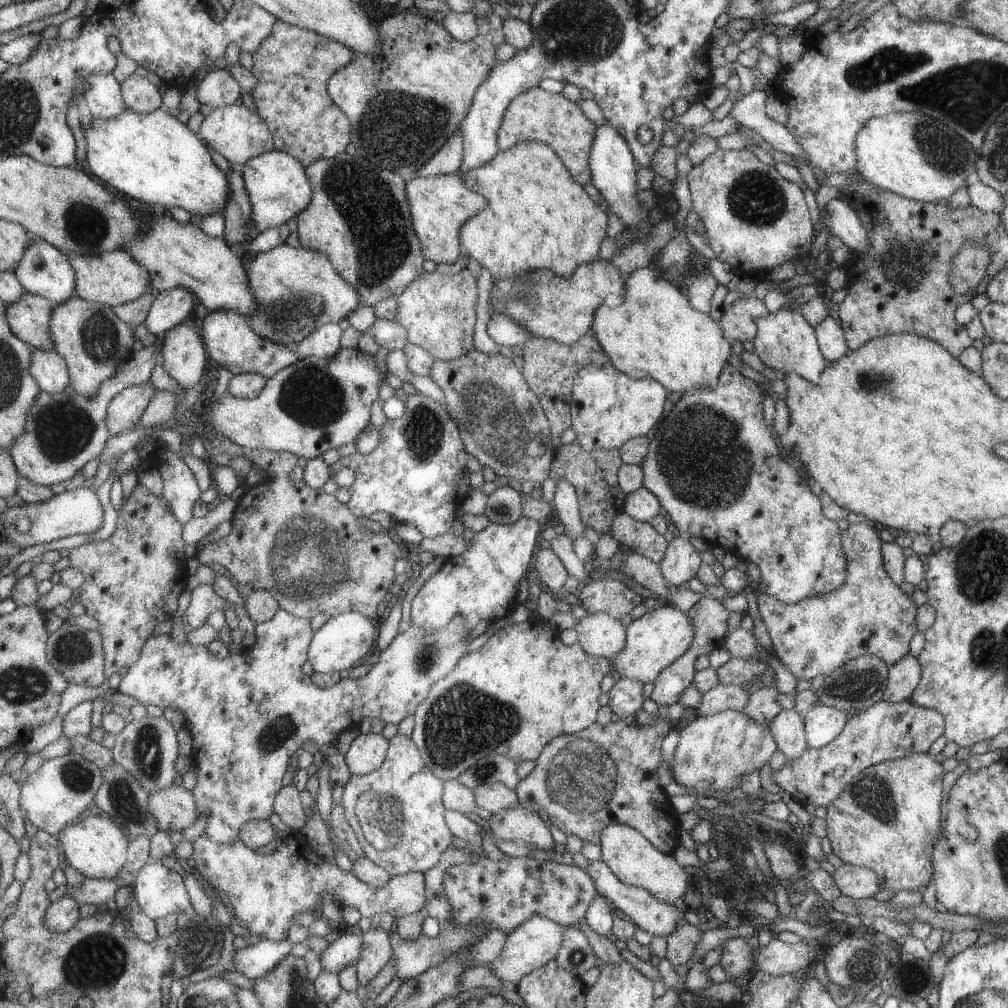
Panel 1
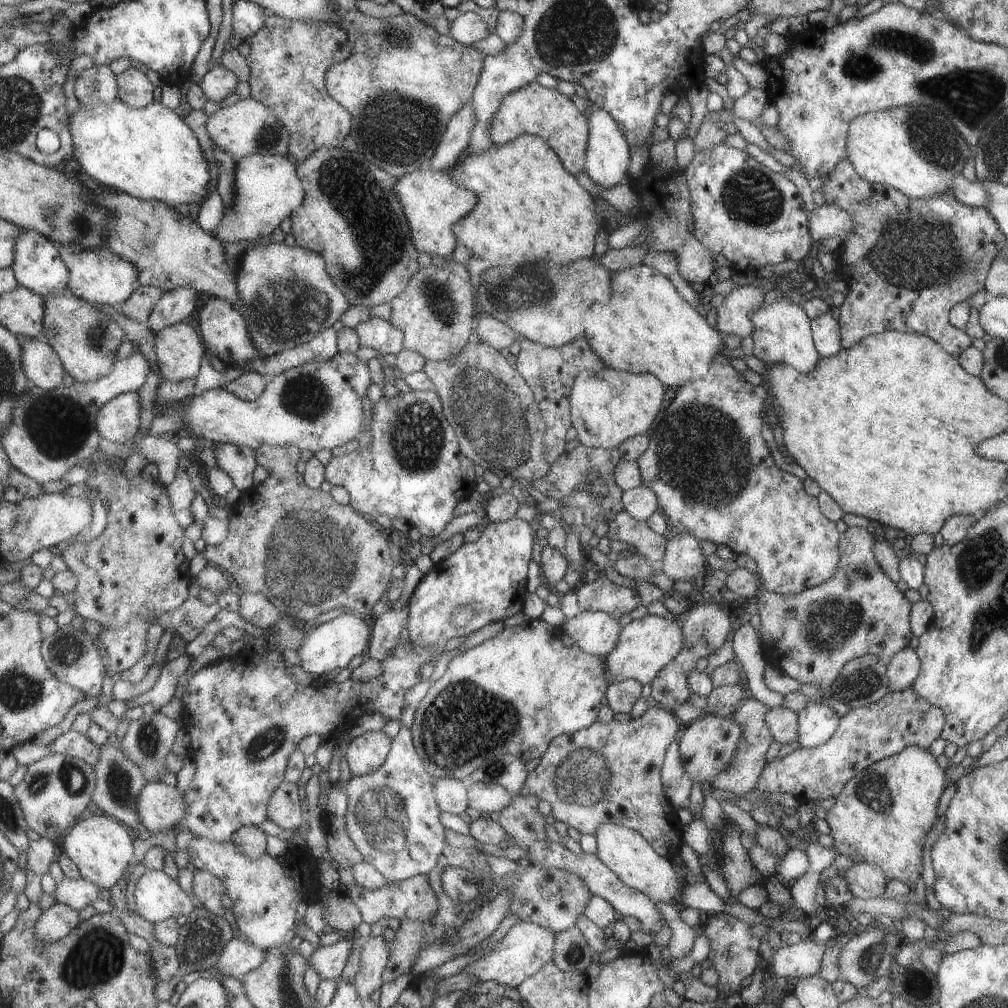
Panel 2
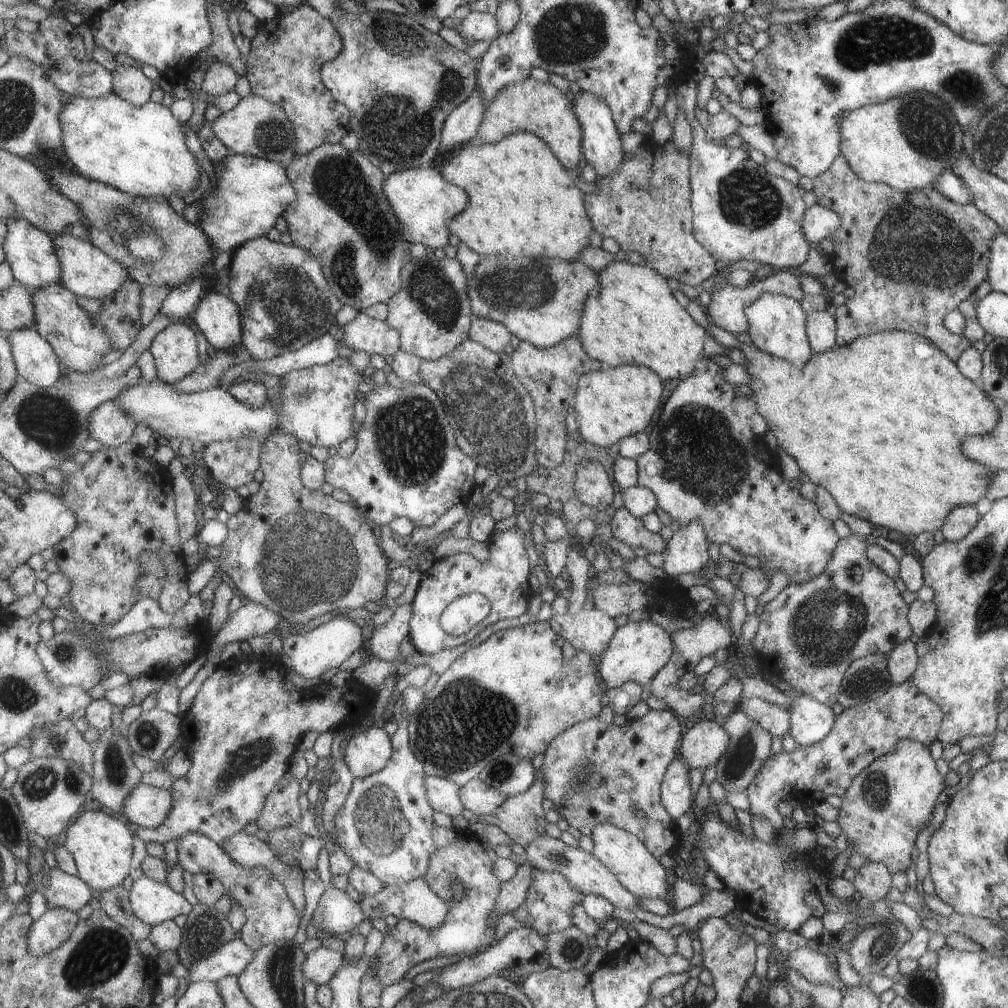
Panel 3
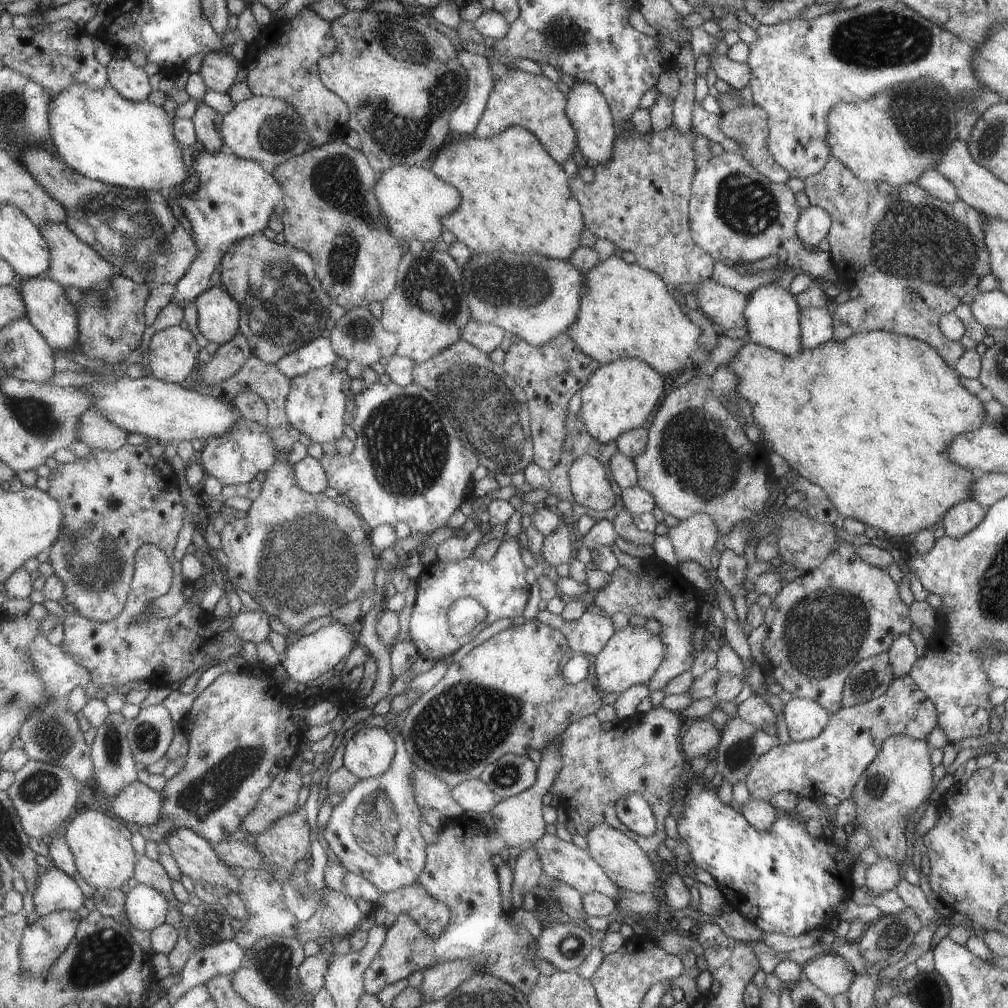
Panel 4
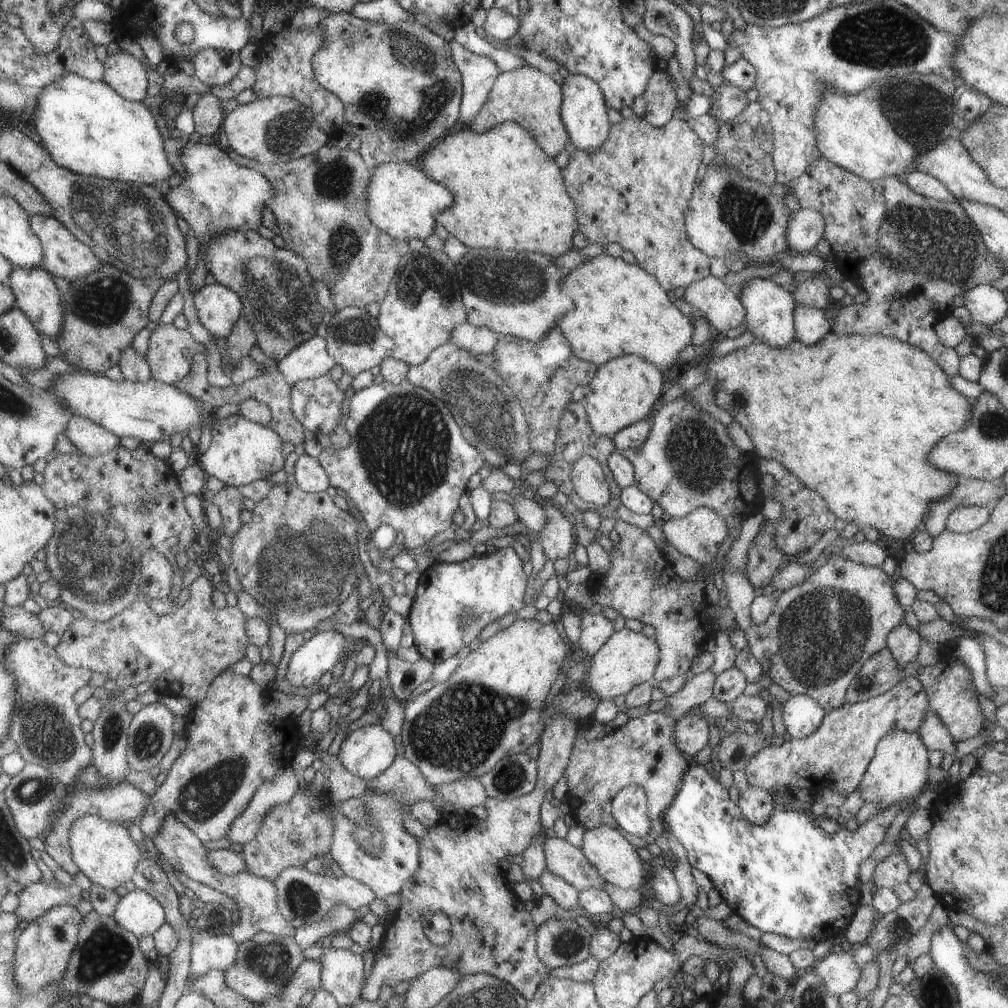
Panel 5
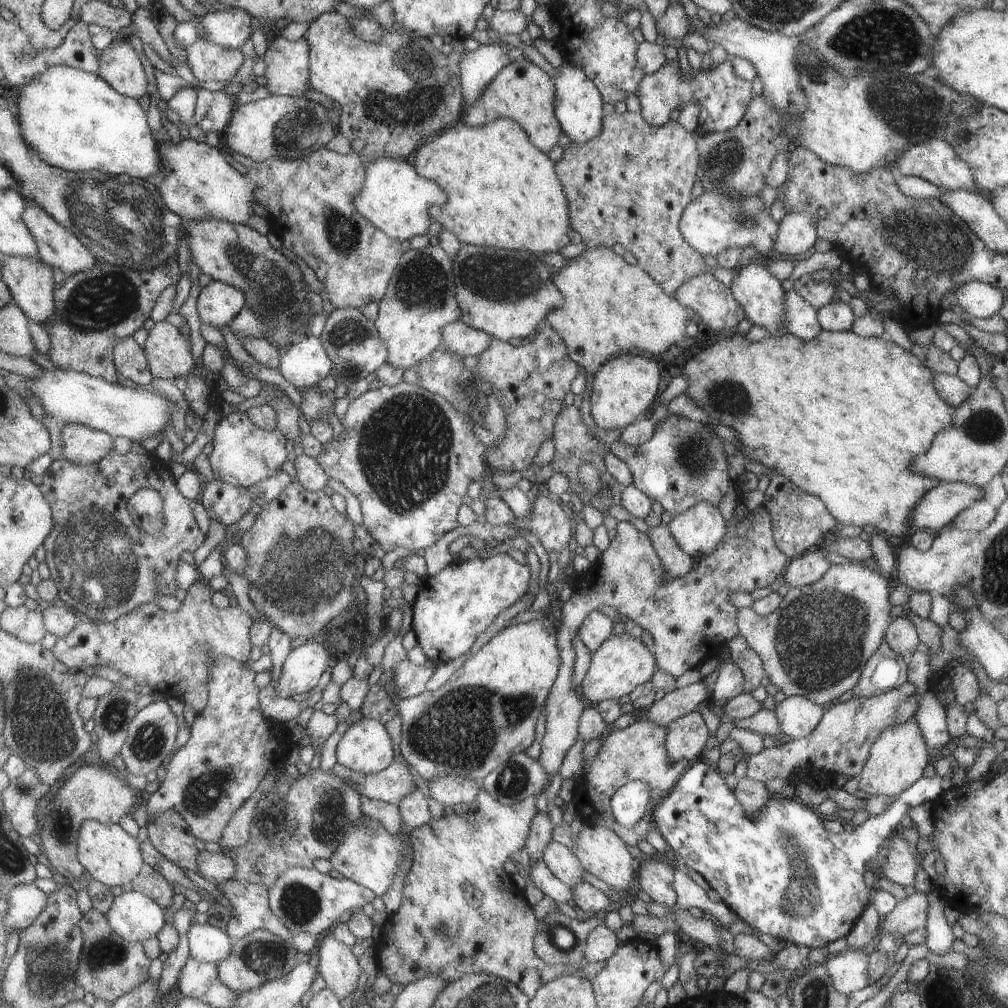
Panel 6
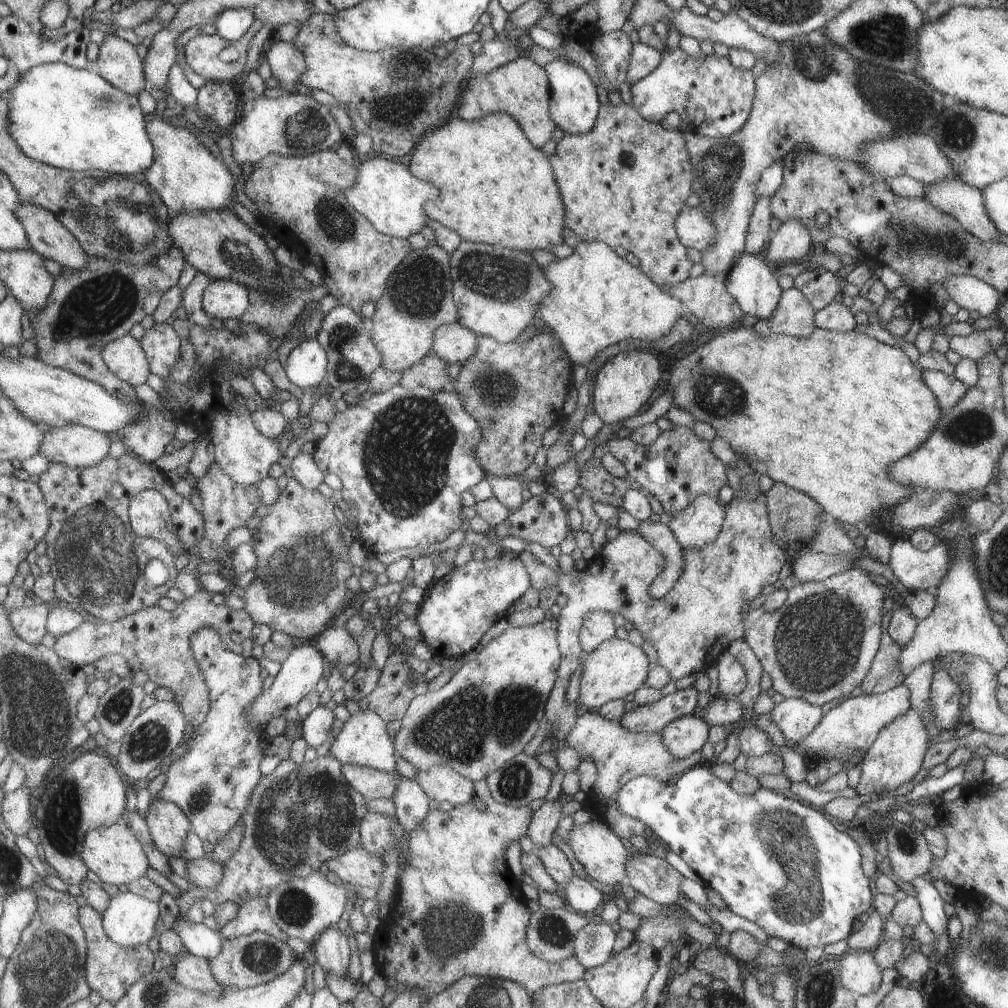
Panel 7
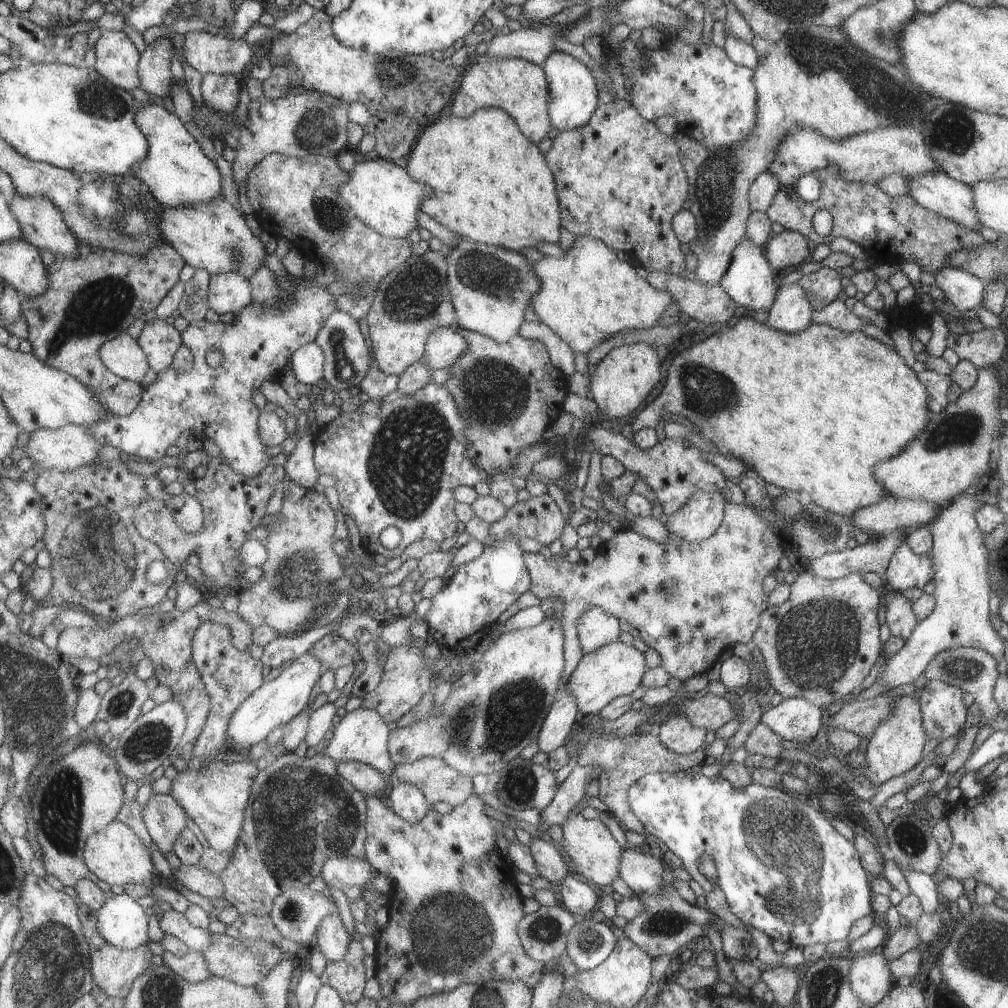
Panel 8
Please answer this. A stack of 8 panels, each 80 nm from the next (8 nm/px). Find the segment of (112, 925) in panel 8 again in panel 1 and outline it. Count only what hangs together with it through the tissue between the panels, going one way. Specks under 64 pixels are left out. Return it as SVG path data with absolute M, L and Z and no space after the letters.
M149 861L141 869L134 890L141 910L153 920L180 912L195 912L183 876L161 863Z

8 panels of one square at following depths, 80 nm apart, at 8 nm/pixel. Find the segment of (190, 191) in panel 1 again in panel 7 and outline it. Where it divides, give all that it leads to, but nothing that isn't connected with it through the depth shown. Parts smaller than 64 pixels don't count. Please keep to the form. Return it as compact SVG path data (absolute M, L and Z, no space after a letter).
M45 63L30 68L25 74L19 76L15 86L10 88L7 101L10 108L10 131L17 144L27 153L27 156L35 160L47 163L48 165L72 171L105 171L110 175L138 175L145 174L148 168L154 163L155 149L150 134L146 129L147 115L143 114L139 106L139 98L135 95L127 94L114 84L111 84L104 76L99 73L89 72L86 69L75 68L65 63Z

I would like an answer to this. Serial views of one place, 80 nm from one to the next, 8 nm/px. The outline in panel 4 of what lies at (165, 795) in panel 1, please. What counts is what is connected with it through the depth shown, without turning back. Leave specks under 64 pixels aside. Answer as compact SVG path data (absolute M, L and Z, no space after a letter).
M133 782L117 798L107 800L108 812L118 816L125 824L133 828L143 825L153 826L159 822L163 796L145 784Z

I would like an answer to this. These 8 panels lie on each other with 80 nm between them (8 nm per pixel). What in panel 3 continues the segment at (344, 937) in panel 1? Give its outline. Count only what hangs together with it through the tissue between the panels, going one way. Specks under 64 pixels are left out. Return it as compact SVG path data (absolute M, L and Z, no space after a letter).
M317 948L305 955L302 965L304 981L312 981L317 987L327 984L346 962L343 951L334 952L327 948Z

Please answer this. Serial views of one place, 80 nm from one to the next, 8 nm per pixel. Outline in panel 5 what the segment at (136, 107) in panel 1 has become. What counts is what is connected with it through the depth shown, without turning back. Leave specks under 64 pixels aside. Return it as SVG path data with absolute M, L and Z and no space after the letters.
M111 48L104 60L103 81L109 83L123 98L141 101L147 98L147 70L139 58L124 50Z

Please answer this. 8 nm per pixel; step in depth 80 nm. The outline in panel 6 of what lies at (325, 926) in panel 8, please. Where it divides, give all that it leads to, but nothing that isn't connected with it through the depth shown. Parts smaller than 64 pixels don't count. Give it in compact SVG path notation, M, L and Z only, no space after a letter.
M328 931L318 939L318 967L316 968L322 974L323 980L329 990L333 991L340 1000L356 988L357 977L362 972L357 957L351 953L350 947L343 945L339 940L333 937L333 932Z

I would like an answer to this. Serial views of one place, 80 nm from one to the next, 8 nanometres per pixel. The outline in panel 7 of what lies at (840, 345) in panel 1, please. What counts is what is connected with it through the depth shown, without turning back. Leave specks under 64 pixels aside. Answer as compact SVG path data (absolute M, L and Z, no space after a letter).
M797 288L783 289L775 312L770 319L760 320L753 328L759 335L769 336L781 333L794 337L806 337L816 326L813 322L815 311L811 303Z

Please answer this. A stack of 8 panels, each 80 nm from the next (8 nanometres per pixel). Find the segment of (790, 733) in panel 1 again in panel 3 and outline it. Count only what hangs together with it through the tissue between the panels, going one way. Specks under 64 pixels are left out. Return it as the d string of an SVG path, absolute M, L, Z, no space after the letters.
M750 697L742 699L737 709L745 712L747 718L755 720L771 736L782 738L784 734L789 734L787 708L776 706L758 697Z

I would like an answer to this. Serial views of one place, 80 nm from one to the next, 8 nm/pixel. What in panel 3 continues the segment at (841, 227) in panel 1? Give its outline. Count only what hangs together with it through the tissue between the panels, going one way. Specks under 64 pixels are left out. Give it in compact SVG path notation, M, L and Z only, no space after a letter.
M813 205L807 208L807 212L803 216L802 232L809 244L817 247L820 240L830 237L837 230L839 224L841 224L841 220L833 210Z

